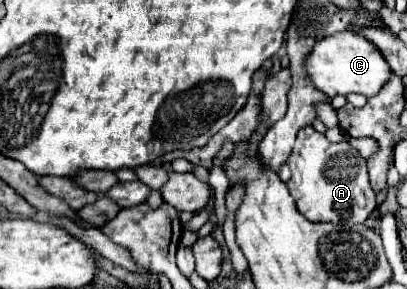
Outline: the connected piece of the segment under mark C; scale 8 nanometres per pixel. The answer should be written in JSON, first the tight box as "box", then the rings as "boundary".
{"box":[305,29,391,99],"boundary":[[[349,29],[319,39],[311,57],[305,63],[305,71],[311,75],[315,87],[329,97],[361,93],[369,99],[375,93],[379,93],[383,85],[391,79],[391,67],[383,59],[383,53],[363,35],[355,35]]]}

